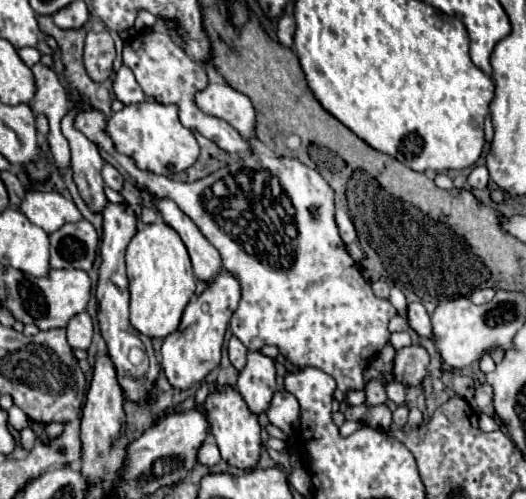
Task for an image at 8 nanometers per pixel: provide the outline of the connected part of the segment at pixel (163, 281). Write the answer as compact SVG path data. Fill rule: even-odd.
M164 221L144 225L130 241L126 251L130 279L130 323L148 337L164 339L178 329L182 311L196 291L192 263L180 235Z

